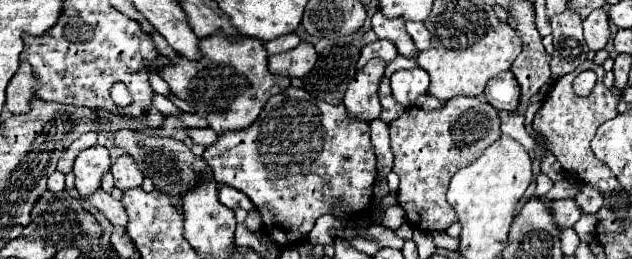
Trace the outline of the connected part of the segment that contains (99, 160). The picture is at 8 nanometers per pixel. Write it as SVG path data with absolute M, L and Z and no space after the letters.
M89 147L81 151L75 159L75 187L81 197L87 197L101 189L101 179L109 171L111 161L109 161L109 151L105 147Z

